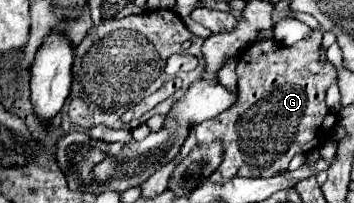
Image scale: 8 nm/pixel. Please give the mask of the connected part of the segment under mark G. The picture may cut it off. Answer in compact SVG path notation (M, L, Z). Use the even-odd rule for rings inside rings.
M312 31L310 39L298 41L298 43L292 45L292 47L284 47L284 45L280 45L278 41L256 41L254 45L250 45L250 47L240 55L238 65L236 65L236 73L238 73L238 101L230 107L230 111L222 113L222 115L218 115L218 117L214 117L214 119L210 119L210 121L204 121L204 123L198 125L198 129L196 129L198 143L210 143L212 139L220 139L220 141L224 143L224 167L220 167L220 169L214 173L216 183L220 183L220 181L230 181L230 179L236 177L236 175L242 175L242 177L274 177L274 175L278 175L278 173L282 173L282 171L288 169L288 163L292 161L294 155L298 155L298 153L308 153L308 151L316 149L320 143L324 143L324 141L328 139L330 131L332 131L334 125L336 125L336 115L334 115L332 109L328 109L328 105L326 105L324 99L326 99L326 89L336 81L338 73L336 73L336 69L334 69L332 63L326 63L326 65L320 63L320 55L318 55L318 45L320 45L320 43L322 43L322 33L320 33L320 31Z

